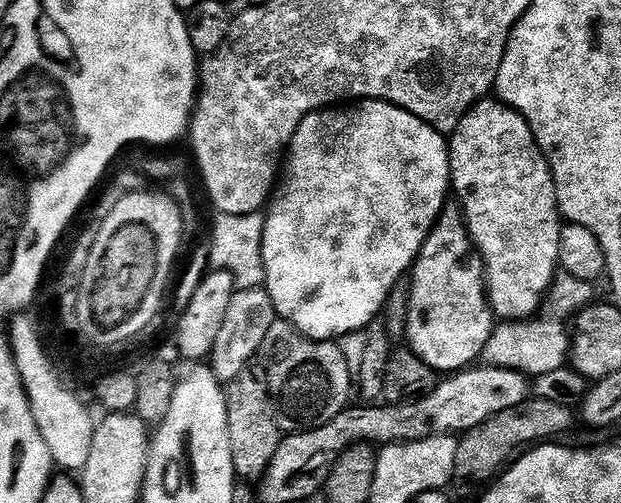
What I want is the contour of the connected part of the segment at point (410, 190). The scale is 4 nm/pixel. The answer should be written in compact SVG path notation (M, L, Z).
M364 99L354 105L339 105L334 109L309 113L309 117L305 117L305 121L297 125L297 133L292 137L291 145L285 152L285 166L282 168L277 190L265 211L265 288L272 298L278 318L290 323L299 334L320 341L331 341L336 337L370 328L384 310L391 290L414 268L415 259L421 253L429 233L435 228L435 222L439 220L444 207L448 206L451 190L451 152L448 140L444 132L433 129L425 121L413 117L413 113L392 103L383 103L379 99Z

